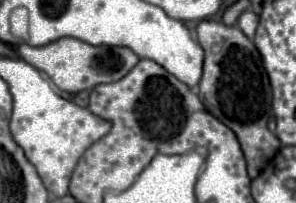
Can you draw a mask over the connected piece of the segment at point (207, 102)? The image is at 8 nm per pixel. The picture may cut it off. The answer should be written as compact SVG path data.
M200 21L196 35L204 49L204 73L198 83L198 97L216 119L234 131L248 163L248 175L254 179L264 161L270 161L280 149L280 141L268 131L272 93L260 53L238 27L228 27L224 23Z

